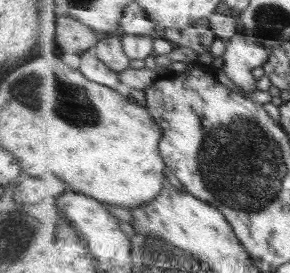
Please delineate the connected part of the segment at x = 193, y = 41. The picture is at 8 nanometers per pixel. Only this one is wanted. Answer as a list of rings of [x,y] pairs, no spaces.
[[[204,17],[189,29],[162,27],[161,34],[179,47],[191,47],[200,55],[210,54],[211,45],[217,39],[217,32],[212,28],[212,21],[208,17]]]

